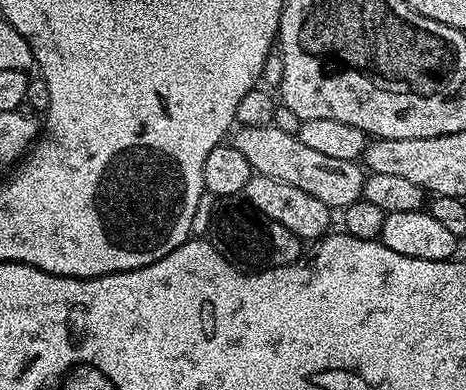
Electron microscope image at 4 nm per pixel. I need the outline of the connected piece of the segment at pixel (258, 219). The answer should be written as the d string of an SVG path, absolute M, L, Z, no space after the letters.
M217 198L211 204L208 217L208 242L214 245L214 249L218 249L218 253L222 253L222 257L226 257L226 261L230 261L236 267L255 273L285 267L301 258L302 240L278 221L264 216L243 198Z

